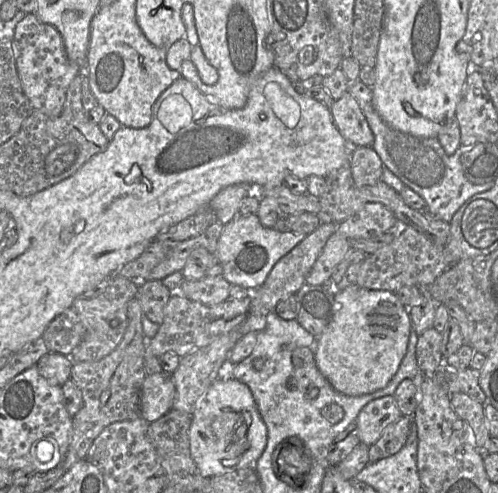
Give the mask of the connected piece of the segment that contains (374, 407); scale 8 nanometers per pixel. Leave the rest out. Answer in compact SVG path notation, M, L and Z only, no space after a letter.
M394 396L372 400L361 409L356 420L360 441L367 446L373 445L383 430L401 415Z

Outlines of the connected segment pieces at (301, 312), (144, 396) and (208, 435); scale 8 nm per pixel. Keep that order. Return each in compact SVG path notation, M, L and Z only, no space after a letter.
M305 283L295 294L298 303L296 320L318 338L332 320L335 309L334 294L321 285Z
M170 374L147 375L140 390L140 415L148 423L167 414L173 406L175 386Z
M216 379L197 401L189 429L190 454L204 477L256 467L267 444L267 427L249 387L234 379Z

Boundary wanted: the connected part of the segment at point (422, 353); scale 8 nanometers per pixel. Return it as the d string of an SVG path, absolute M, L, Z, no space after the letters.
M431 327L418 336L416 345L416 359L420 374L433 377L443 365L441 354L442 333Z

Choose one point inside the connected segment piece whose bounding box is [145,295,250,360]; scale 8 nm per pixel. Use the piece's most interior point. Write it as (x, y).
(187, 325)

